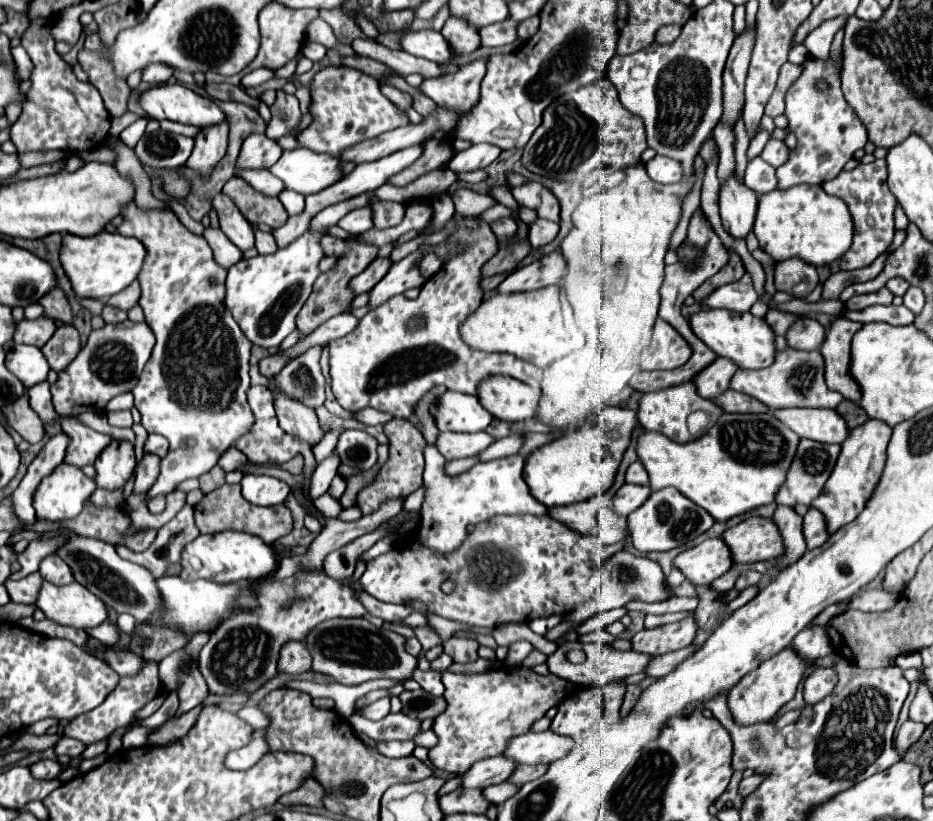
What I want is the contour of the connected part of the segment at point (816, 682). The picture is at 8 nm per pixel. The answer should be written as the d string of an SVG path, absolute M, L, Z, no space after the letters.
M816 668L806 680L804 680L804 700L806 704L816 704L822 698L826 698L838 682L838 676L832 668Z

